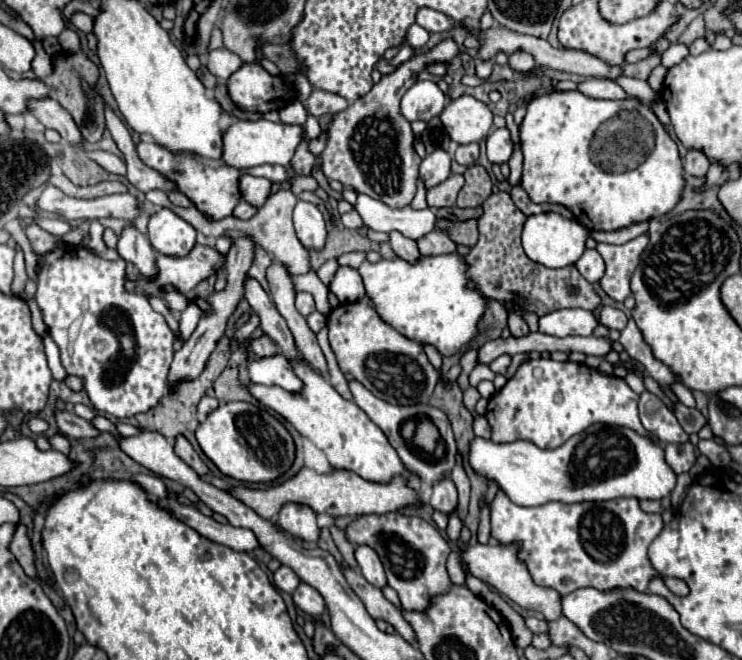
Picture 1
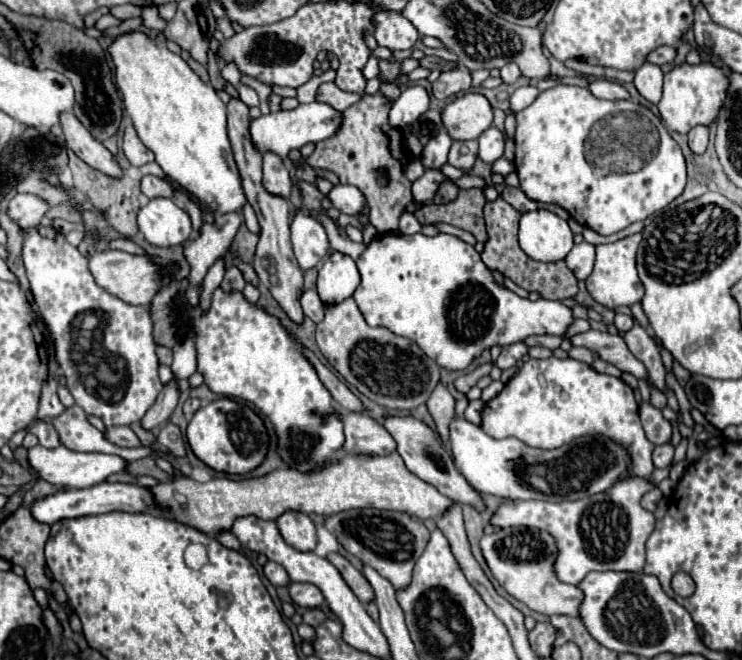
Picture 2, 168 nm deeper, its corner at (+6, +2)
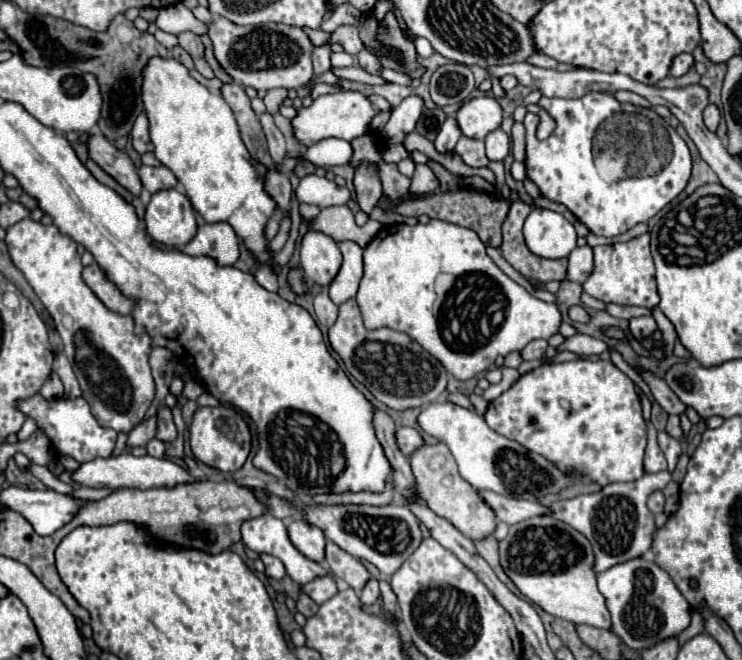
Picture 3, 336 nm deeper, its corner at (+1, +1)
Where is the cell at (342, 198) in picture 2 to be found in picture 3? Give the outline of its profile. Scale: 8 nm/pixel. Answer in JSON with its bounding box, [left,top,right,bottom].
[296,174,352,208]

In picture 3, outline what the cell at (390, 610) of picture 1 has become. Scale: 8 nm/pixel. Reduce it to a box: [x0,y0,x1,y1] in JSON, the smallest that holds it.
[326,542,370,592]

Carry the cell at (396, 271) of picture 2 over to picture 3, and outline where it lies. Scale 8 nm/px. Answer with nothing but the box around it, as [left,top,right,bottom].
[356,220,562,380]

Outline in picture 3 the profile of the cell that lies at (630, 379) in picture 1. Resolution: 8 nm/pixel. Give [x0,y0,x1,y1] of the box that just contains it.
[644,421,666,472]

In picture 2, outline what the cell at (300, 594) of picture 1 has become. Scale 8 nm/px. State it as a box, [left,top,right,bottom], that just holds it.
[289,583,325,609]

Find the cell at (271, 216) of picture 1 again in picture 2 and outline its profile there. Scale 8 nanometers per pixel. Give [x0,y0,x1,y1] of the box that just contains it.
[263,151,293,199]

